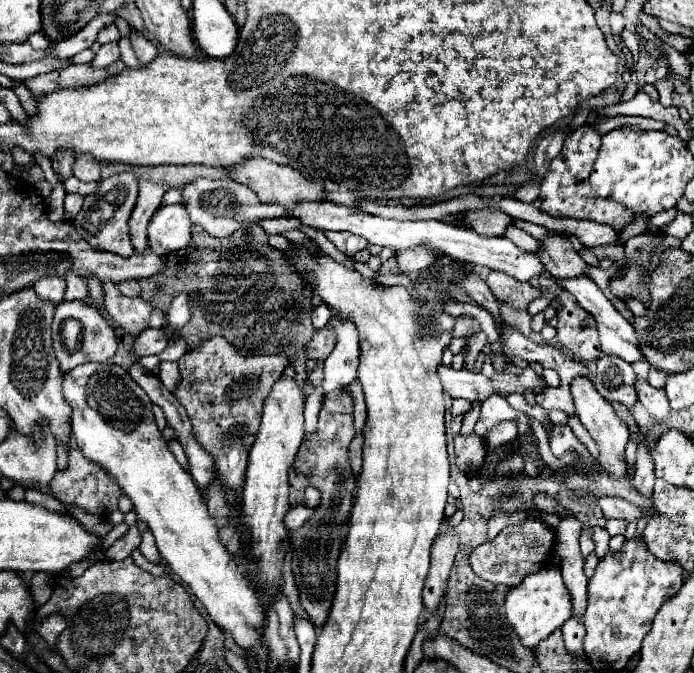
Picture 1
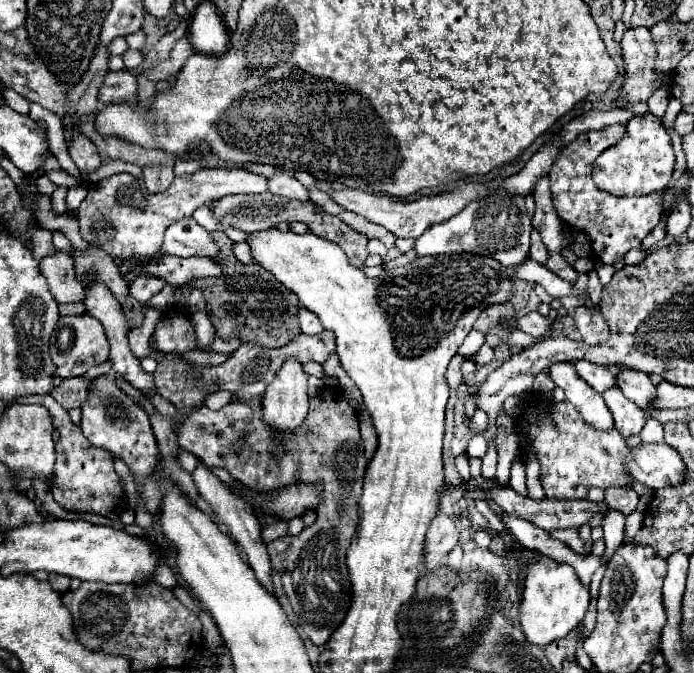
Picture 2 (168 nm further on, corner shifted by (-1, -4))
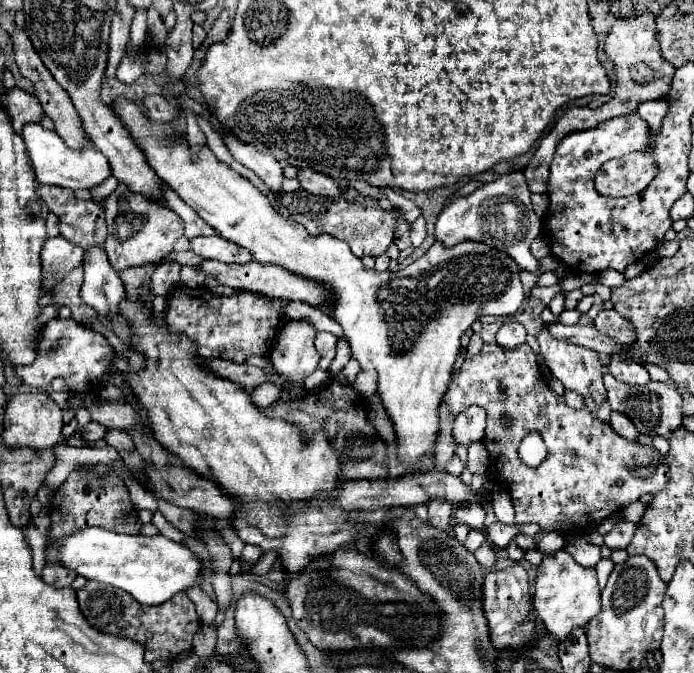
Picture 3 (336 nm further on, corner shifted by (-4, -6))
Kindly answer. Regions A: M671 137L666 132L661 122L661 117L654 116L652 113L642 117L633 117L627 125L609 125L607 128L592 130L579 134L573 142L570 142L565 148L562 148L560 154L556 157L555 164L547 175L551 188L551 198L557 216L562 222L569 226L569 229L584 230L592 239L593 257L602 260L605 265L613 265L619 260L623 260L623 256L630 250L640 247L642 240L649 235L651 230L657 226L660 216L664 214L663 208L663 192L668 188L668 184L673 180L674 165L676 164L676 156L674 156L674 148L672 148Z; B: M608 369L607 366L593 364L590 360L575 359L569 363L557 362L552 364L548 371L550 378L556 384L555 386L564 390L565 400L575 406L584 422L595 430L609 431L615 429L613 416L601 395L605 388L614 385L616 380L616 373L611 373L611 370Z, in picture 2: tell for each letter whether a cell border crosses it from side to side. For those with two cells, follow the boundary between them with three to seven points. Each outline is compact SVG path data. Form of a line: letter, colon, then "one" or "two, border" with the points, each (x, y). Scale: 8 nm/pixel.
A: two, border (626, 125), (617, 142), (594, 161), (590, 173), (593, 184), (619, 196), (663, 191)
B: two, border (570, 361), (574, 370), (600, 393)

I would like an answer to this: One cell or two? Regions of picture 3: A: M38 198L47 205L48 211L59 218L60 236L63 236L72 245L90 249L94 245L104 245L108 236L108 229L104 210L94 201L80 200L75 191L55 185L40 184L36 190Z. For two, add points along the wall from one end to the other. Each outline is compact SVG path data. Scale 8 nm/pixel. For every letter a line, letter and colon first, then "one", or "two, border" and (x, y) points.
A: one

